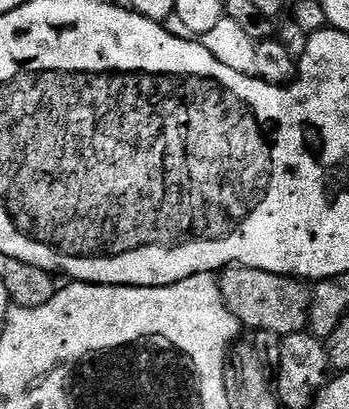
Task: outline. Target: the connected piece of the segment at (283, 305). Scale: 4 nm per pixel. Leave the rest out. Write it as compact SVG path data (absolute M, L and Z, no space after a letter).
M231 266L221 269L218 284L231 314L243 329L254 332L271 331L280 337L307 331L310 318L311 293L303 281L255 268Z

